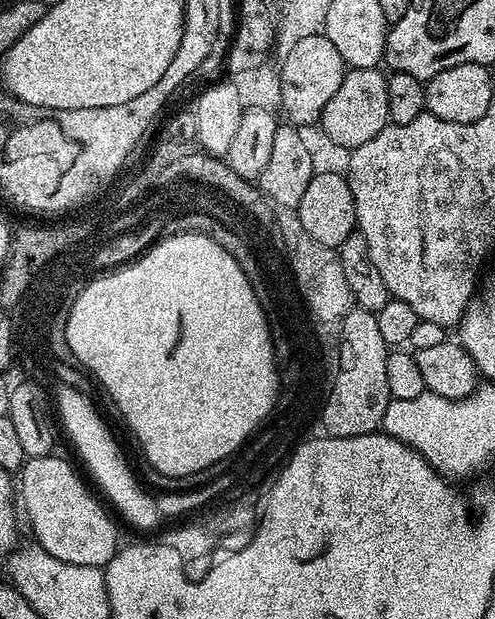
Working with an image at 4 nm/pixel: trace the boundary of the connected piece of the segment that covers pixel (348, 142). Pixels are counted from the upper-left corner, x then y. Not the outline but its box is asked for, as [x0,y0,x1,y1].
[320,67,390,149]

